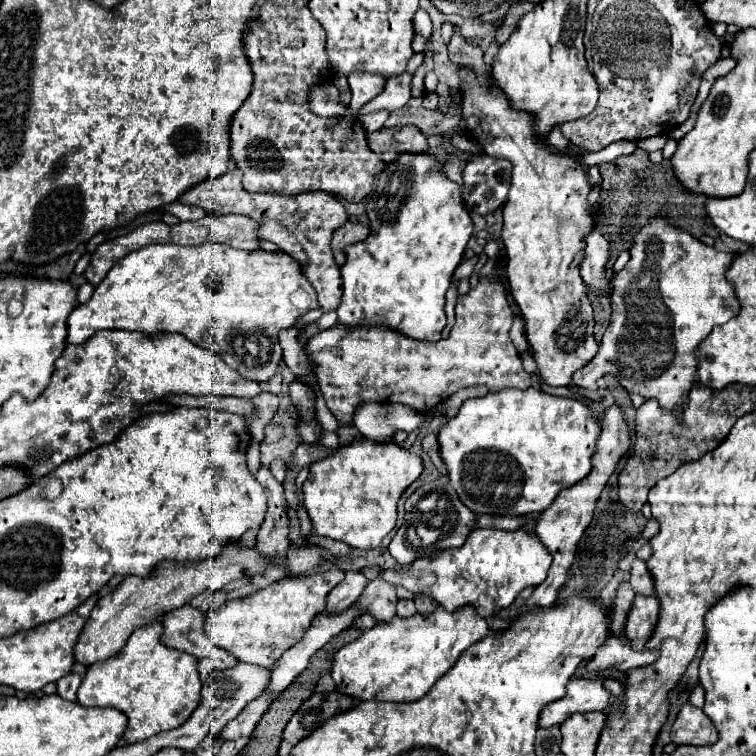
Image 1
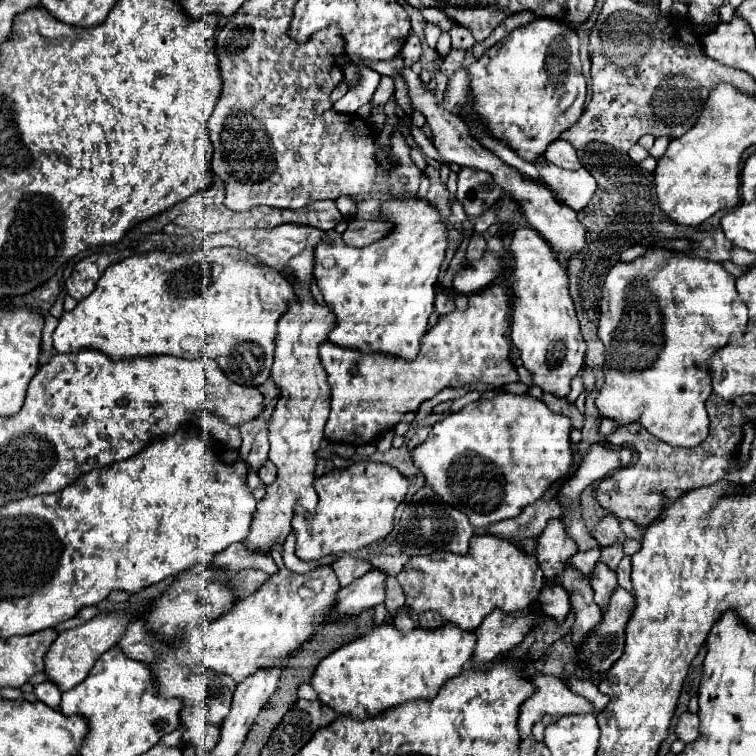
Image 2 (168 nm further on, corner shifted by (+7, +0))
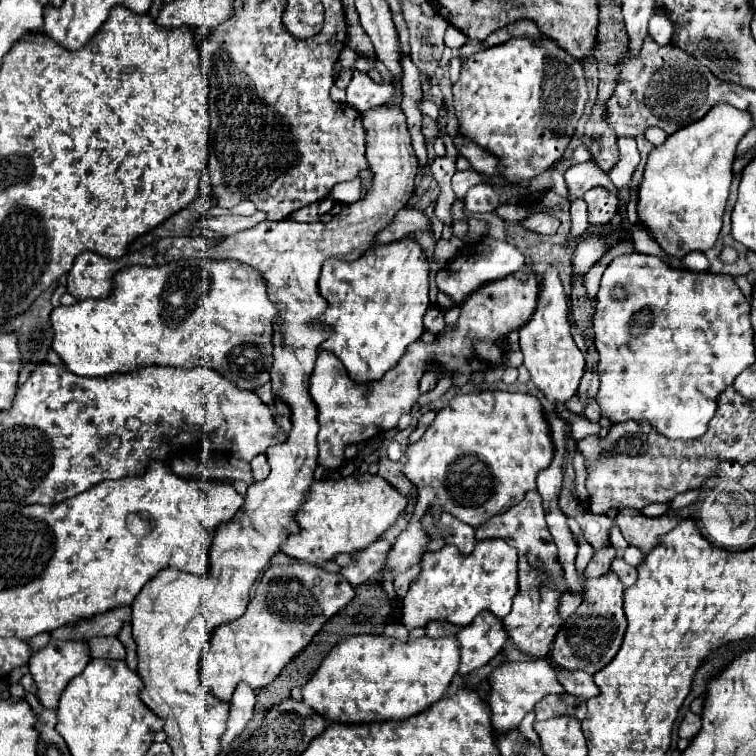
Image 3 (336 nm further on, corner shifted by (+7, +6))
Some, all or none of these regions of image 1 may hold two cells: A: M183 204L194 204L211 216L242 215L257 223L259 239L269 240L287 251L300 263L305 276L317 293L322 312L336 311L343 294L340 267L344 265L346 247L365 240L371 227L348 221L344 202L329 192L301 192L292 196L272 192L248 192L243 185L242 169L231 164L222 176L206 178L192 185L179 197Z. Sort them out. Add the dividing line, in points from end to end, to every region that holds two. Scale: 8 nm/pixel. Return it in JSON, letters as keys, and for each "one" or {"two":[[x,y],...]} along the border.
{"A":{"two":[[347,221],[332,233],[330,240],[333,260],[339,267]]}}

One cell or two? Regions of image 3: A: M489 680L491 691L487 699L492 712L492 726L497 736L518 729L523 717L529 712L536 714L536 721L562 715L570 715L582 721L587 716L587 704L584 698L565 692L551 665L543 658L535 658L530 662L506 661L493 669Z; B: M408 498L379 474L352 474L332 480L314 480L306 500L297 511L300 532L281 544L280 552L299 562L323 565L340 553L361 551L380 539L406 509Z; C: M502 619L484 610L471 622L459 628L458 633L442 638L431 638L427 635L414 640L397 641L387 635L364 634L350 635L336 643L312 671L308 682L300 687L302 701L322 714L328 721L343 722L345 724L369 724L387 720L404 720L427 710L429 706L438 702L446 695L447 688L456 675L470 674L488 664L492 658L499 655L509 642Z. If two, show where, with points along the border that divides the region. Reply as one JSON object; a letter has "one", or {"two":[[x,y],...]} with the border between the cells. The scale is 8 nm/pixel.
{"A":{"two":[[564,692],[548,694],[543,697],[534,706],[534,711]]},"B":"one","C":{"two":[[456,635],[460,652],[457,667],[458,674]]}}

